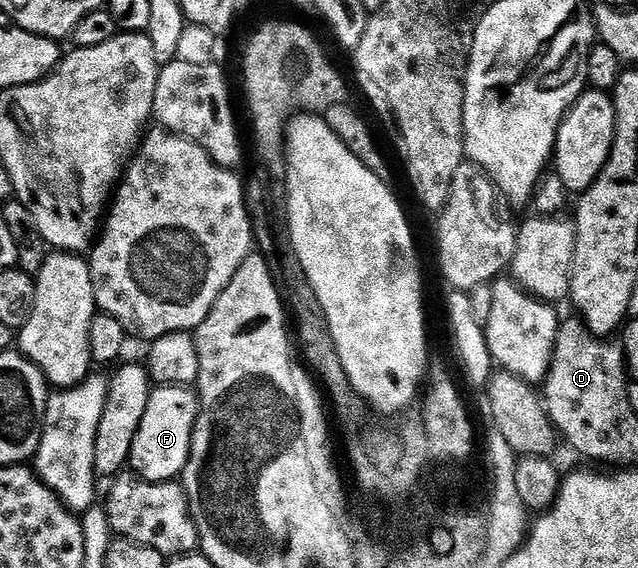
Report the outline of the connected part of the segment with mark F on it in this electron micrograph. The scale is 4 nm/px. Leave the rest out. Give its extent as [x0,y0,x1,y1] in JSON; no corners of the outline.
[130,386,199,483]

